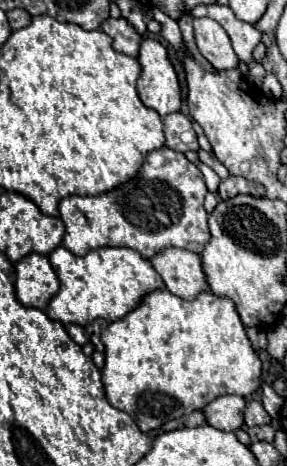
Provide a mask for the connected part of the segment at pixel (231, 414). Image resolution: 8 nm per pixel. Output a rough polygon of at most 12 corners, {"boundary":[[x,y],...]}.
{"boundary":[[220,396],[204,408],[210,426],[234,432],[246,400]]}

